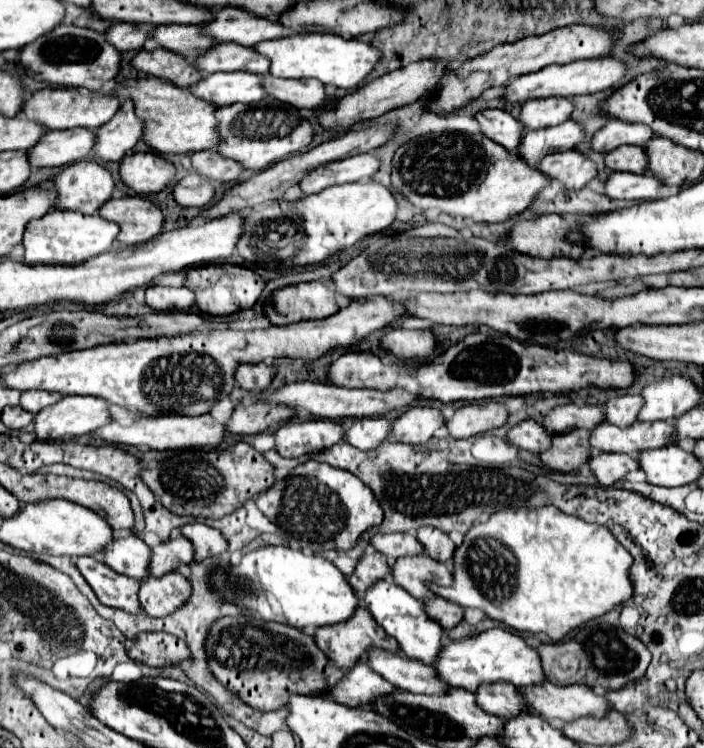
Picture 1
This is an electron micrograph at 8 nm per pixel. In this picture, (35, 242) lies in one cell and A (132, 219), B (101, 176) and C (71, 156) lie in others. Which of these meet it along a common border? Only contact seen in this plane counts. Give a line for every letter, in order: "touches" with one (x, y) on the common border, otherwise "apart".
A: touches (114, 222)
B: touches (77, 211)
C: apart

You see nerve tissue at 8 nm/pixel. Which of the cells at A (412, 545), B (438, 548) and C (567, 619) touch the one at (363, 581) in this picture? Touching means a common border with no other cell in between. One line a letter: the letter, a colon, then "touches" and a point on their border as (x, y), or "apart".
A: touches (384, 556)
B: apart
C: apart

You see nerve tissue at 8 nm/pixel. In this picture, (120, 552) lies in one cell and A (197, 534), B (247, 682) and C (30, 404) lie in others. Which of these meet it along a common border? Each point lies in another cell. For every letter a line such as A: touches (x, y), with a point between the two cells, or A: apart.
A: apart
B: apart
C: apart

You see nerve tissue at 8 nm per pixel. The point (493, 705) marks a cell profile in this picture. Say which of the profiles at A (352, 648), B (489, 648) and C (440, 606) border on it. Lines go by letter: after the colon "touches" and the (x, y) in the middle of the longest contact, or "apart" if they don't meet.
A: apart
B: touches (495, 682)
C: apart

